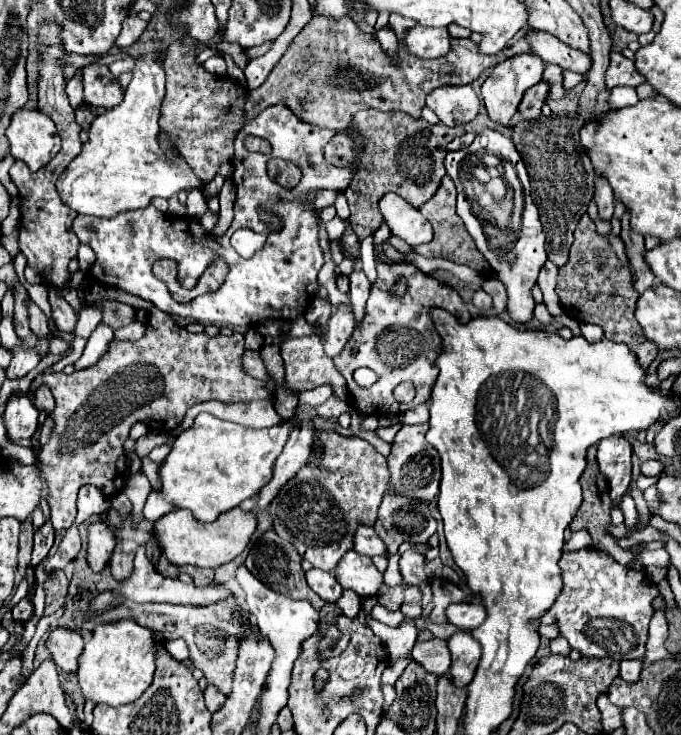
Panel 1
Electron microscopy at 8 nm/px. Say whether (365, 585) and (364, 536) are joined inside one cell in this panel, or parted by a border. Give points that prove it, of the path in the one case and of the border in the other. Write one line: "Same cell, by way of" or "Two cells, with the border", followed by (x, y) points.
Two cells, with the border (352, 549), (355, 549), (359, 554), (370, 556), (372, 558)

